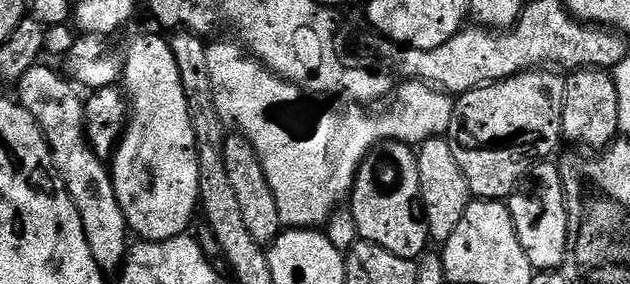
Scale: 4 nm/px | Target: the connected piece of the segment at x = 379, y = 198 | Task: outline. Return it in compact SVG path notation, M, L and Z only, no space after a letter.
M382 141L365 156L353 182L351 209L364 242L387 249L400 259L417 261L426 254L425 246L430 246L431 240L421 206L417 151L408 142Z

